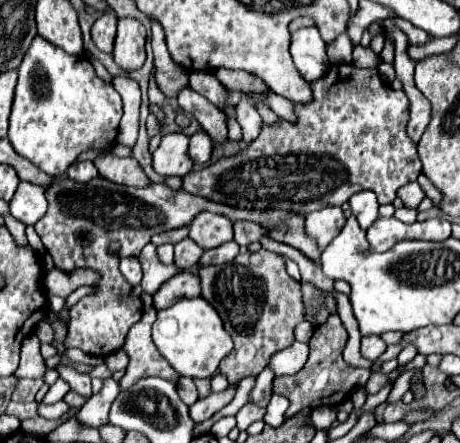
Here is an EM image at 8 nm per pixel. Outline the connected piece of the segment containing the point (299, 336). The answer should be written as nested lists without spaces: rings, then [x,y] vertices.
[[[303,321],[297,325],[294,334],[297,341],[308,343],[313,335],[313,326],[308,321]]]

